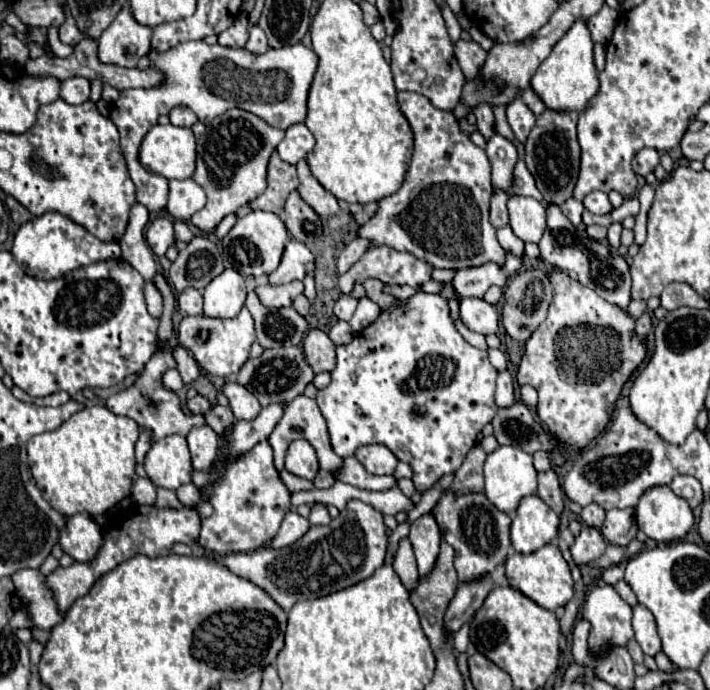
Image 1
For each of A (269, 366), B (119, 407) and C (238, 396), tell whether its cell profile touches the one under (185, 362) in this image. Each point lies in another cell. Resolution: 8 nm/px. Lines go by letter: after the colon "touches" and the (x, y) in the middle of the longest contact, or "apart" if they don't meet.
A: apart
B: touches (173, 358)
C: apart

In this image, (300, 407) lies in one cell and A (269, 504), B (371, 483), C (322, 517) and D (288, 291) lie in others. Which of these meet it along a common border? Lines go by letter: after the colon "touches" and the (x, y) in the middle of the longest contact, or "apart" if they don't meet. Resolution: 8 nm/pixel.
A: touches (270, 444)
B: touches (340, 468)
C: apart
D: apart

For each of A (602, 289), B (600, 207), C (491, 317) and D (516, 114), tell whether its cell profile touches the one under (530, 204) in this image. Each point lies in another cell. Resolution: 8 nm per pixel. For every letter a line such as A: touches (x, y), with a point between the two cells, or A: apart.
A: touches (546, 224)
B: apart
C: apart
D: apart

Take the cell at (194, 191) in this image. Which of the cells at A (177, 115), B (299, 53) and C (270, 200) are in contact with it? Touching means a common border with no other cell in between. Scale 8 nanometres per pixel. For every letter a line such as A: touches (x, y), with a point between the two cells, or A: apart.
A: apart
B: touches (167, 196)
C: apart

